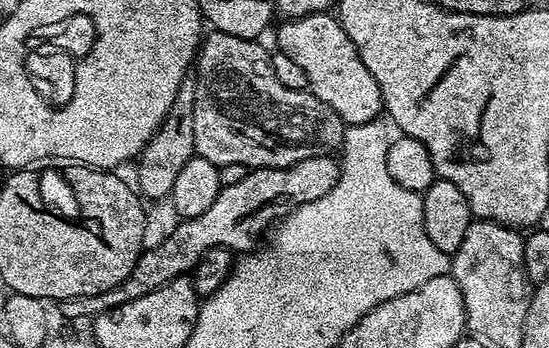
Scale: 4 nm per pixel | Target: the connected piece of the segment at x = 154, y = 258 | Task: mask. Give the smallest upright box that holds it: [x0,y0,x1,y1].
[59,156,339,320]

